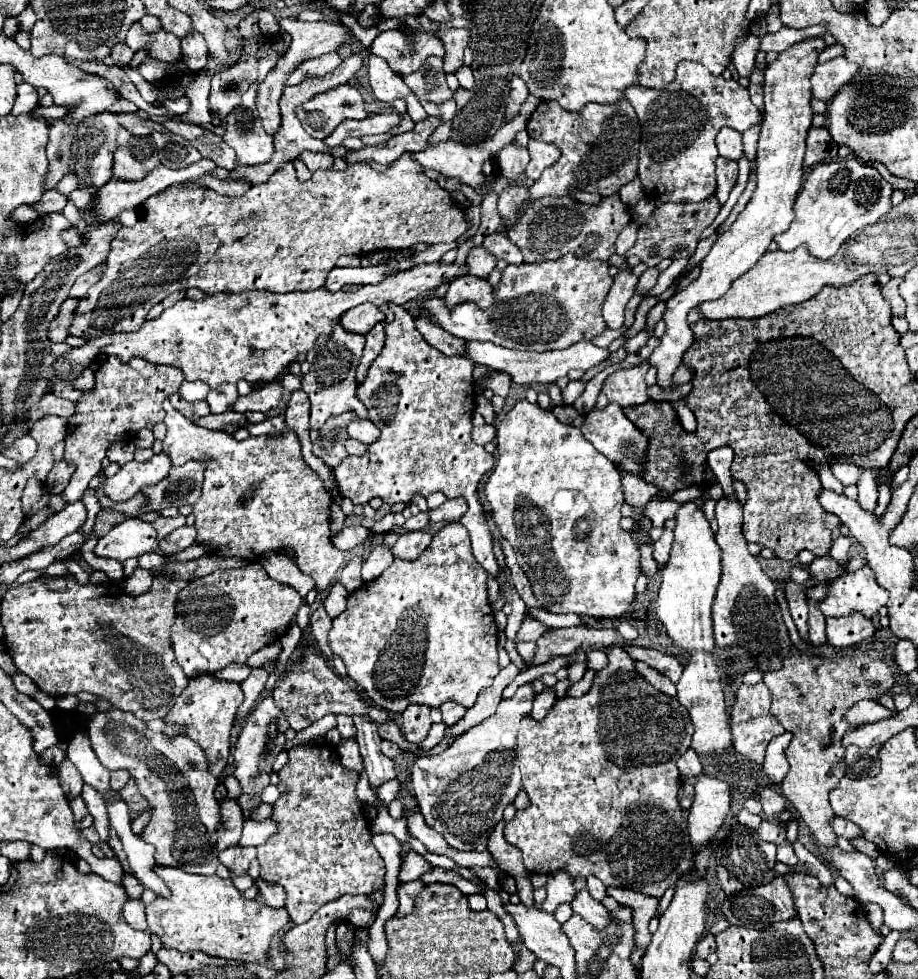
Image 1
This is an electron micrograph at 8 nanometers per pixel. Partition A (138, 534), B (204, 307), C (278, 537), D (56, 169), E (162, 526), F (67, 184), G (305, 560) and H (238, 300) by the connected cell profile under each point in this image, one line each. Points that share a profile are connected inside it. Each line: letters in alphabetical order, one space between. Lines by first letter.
A
B H
C G
D
E
F

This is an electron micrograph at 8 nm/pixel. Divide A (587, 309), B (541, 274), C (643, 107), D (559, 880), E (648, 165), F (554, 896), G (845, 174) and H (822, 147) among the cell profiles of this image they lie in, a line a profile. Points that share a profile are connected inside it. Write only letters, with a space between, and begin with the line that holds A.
A B
C E
D F
G
H

